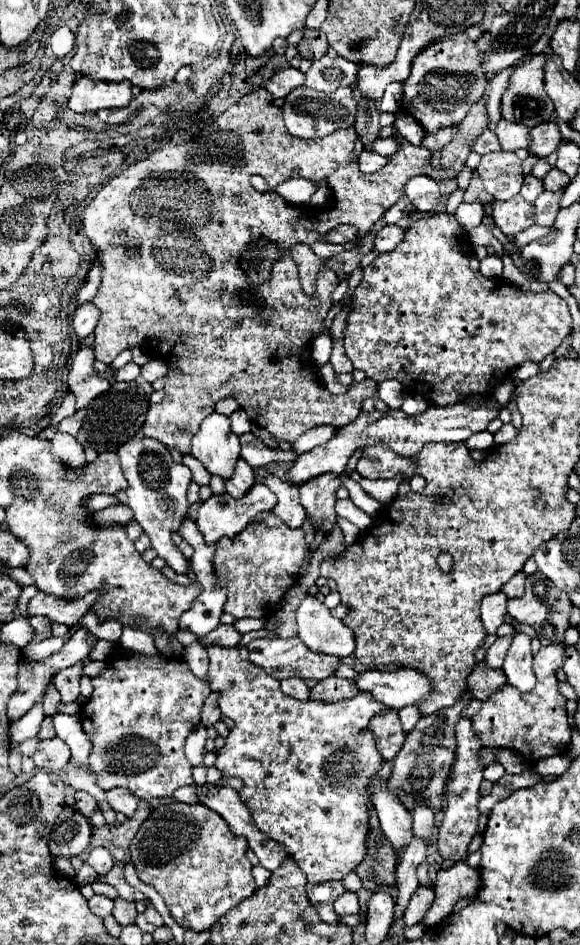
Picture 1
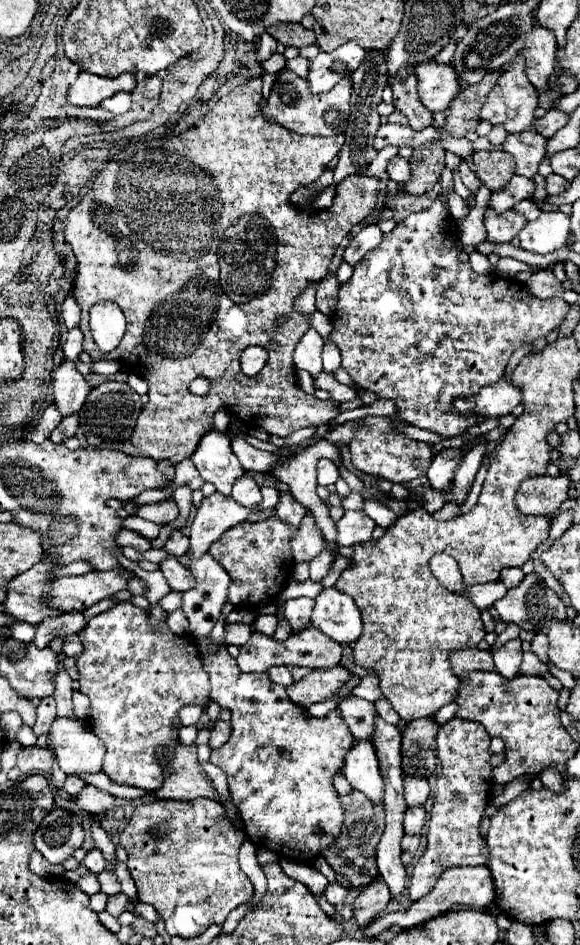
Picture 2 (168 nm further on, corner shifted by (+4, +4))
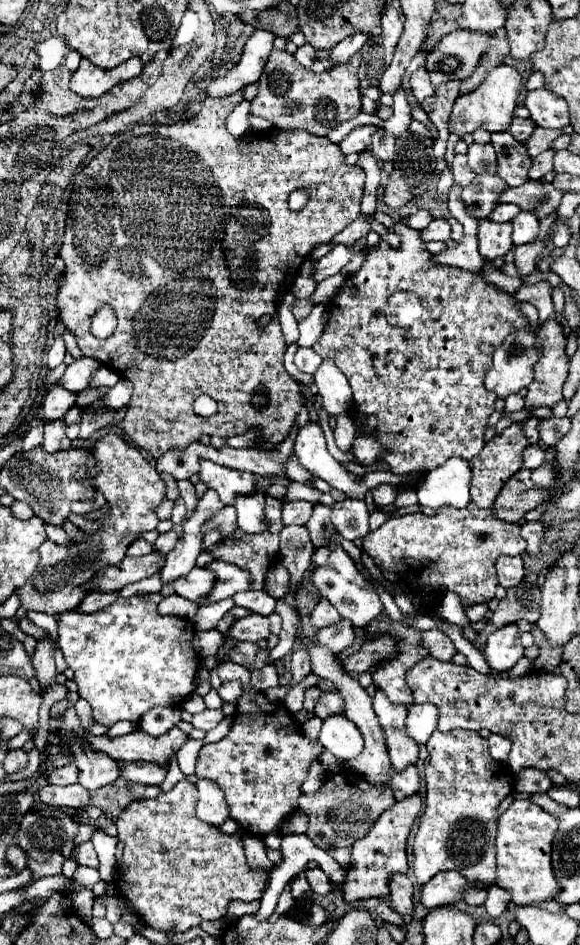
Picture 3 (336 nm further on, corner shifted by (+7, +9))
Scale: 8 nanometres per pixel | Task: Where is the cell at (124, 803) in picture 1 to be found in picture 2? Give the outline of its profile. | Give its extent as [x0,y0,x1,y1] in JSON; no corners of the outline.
[76,786,116,814]

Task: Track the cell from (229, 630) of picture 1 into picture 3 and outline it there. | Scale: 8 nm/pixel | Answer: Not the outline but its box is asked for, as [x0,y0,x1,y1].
[229,613,271,641]

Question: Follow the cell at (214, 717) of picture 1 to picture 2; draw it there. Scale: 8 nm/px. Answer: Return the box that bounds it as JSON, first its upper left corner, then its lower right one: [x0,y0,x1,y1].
[180,706,204,726]

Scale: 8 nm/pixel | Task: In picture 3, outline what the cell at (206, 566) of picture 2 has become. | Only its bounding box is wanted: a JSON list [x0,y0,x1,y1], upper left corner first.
[207,561,251,603]

